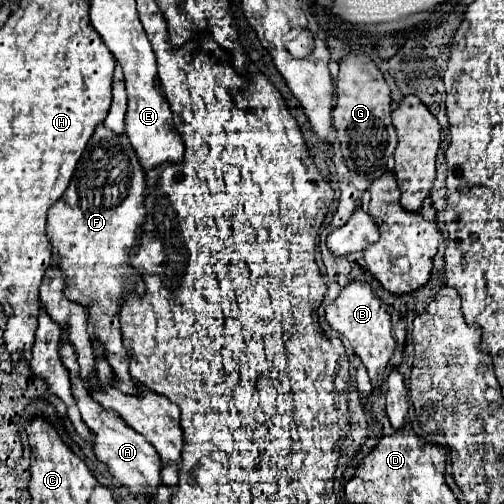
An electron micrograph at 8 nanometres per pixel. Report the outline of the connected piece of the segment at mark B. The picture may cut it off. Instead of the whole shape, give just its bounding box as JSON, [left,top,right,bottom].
[325,282,397,388]

